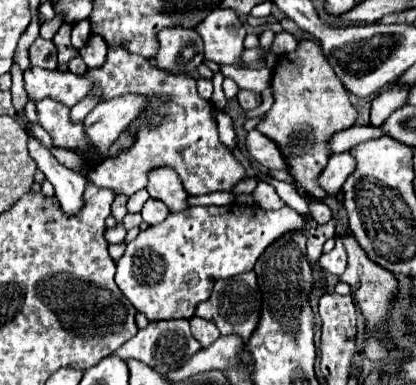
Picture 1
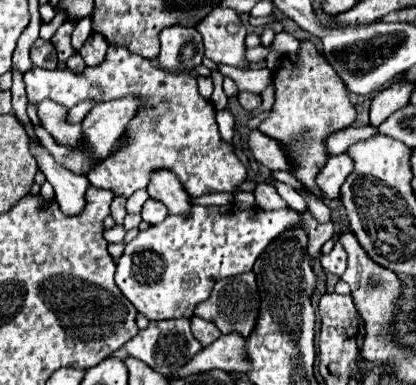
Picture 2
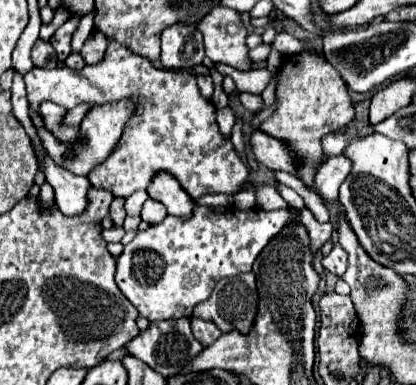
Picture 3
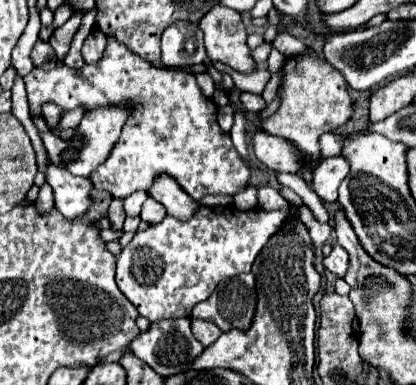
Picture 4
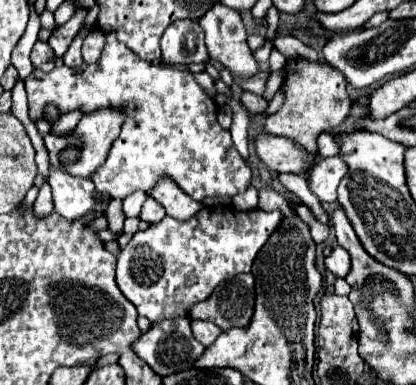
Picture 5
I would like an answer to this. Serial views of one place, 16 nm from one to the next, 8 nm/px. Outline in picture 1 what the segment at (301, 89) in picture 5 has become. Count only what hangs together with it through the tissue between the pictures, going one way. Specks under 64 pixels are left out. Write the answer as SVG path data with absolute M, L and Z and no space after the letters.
M300 40L296 52L282 54L278 58L278 66L272 72L272 88L274 88L274 106L268 116L256 126L264 136L270 136L278 142L284 156L290 164L290 174L298 182L300 194L312 194L318 200L326 196L320 192L316 184L316 176L320 168L324 168L324 160L328 160L328 138L334 132L346 130L356 120L356 108L352 108L348 92L320 48L310 40Z

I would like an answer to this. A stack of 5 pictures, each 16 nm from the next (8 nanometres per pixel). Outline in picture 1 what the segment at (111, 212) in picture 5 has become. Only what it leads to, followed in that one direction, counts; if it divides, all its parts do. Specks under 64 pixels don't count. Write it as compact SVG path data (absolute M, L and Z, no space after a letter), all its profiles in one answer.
M116 196L114 202L112 202L112 216L116 218L118 224L122 224L124 216L126 216L126 196Z

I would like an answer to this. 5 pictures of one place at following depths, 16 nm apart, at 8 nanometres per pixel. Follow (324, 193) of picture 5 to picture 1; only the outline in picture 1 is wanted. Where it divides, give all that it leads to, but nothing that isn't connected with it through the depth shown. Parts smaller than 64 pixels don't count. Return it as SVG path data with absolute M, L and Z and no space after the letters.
M348 152L330 156L328 164L324 166L324 170L318 176L318 184L326 192L328 198L338 196L344 180L352 174L352 170L354 170L354 160L352 160L352 156L348 156Z

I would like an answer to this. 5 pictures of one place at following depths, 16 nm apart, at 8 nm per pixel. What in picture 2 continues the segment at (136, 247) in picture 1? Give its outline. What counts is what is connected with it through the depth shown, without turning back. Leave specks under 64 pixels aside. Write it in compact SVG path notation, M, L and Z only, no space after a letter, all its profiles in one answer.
M234 204L224 206L222 212L214 214L208 206L194 206L188 218L182 216L166 216L164 222L150 226L144 232L126 244L124 254L116 262L116 284L122 294L136 306L136 310L146 316L148 320L170 320L170 318L192 318L192 310L196 304L204 302L214 284L222 278L238 276L242 272L252 270L260 252L286 228L300 226L300 214L292 208L282 208L274 212L266 212L262 208L248 208L240 210Z

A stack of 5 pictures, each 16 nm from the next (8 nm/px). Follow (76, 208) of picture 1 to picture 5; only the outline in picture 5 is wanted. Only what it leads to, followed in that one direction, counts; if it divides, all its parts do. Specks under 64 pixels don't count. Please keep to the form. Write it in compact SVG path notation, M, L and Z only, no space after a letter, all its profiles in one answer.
M50 168L48 184L52 186L54 210L72 222L90 216L96 206L104 202L94 194L96 188L92 180L80 180L76 176L68 176L68 172Z

